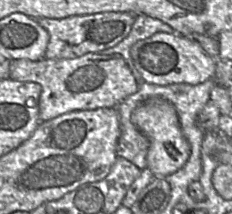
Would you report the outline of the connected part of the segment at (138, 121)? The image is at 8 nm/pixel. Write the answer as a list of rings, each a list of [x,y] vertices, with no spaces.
[[[151,98],[132,113],[132,122],[149,140],[147,167],[157,177],[166,177],[181,169],[190,156],[191,148],[185,138],[175,107],[167,100]]]

